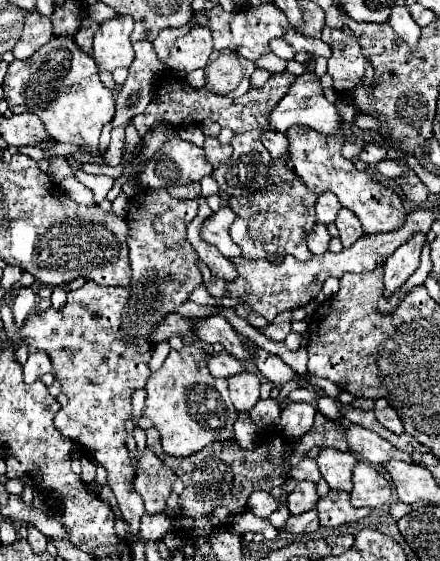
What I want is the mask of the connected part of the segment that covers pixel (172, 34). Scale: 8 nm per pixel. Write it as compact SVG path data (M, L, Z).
M191 21L189 25L183 25L183 27L177 27L177 29L165 29L165 31L163 31L163 33L157 37L157 41L155 41L153 45L155 45L157 57L159 57L163 63L165 63L163 55L167 55L167 53L169 53L169 49L171 49L173 41L175 41L177 37L185 35L187 31L191 31L191 27L197 27L197 23L195 23L195 21Z

